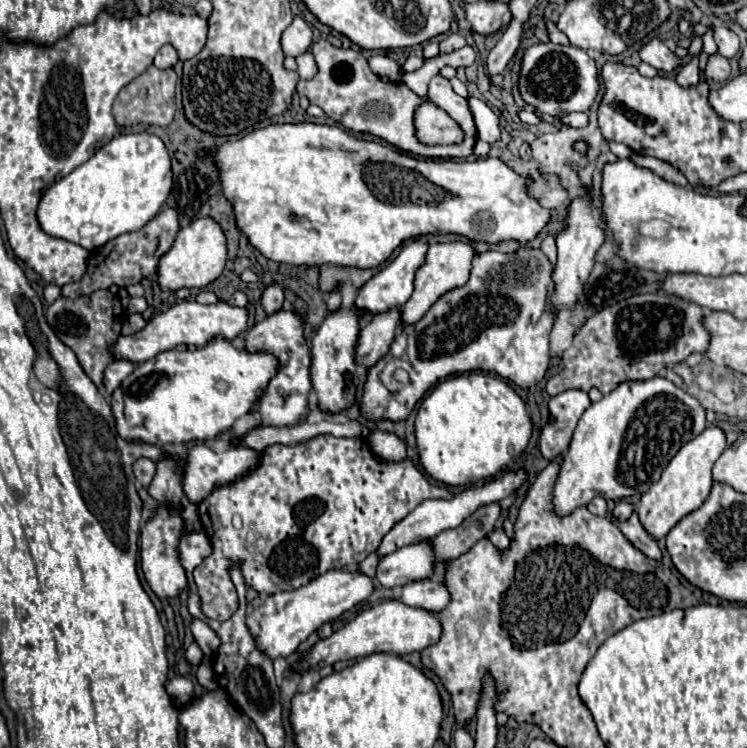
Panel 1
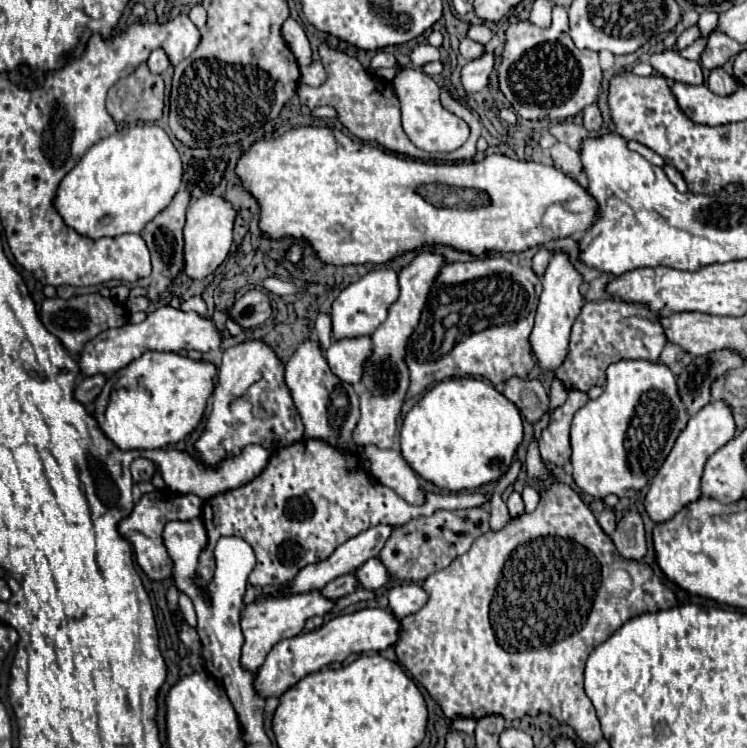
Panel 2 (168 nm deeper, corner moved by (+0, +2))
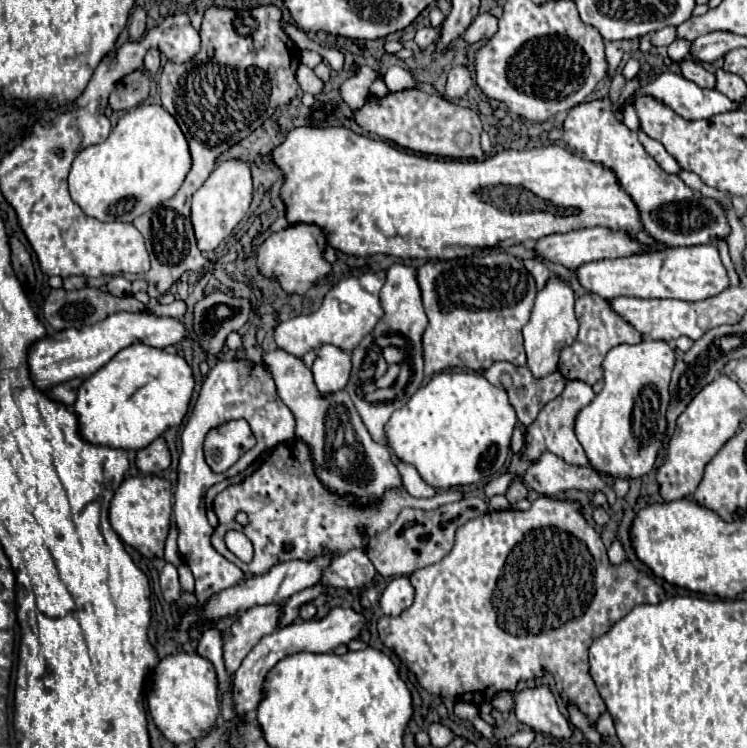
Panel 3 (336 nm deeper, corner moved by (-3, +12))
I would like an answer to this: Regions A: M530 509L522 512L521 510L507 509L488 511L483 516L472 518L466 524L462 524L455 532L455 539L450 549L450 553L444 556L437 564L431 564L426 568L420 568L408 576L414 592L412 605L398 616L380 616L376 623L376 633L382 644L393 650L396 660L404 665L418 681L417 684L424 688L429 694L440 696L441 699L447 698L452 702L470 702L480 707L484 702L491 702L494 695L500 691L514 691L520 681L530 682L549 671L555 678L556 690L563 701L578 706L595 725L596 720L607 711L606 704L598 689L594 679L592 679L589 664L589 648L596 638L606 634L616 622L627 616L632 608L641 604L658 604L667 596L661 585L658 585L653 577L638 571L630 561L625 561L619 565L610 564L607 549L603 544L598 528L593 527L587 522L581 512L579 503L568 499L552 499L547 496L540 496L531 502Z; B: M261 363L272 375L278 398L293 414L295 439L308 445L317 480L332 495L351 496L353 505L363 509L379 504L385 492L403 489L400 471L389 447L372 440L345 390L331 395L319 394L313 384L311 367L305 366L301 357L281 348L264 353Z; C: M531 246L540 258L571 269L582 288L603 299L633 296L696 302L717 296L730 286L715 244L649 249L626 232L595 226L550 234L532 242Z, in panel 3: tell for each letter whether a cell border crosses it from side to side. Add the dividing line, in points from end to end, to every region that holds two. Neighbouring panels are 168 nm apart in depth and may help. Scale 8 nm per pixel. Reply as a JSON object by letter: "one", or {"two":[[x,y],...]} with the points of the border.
{"A":"one","B":"one","C":{"two":[[648,248],[627,255],[604,257],[588,261],[582,263],[573,271]]}}

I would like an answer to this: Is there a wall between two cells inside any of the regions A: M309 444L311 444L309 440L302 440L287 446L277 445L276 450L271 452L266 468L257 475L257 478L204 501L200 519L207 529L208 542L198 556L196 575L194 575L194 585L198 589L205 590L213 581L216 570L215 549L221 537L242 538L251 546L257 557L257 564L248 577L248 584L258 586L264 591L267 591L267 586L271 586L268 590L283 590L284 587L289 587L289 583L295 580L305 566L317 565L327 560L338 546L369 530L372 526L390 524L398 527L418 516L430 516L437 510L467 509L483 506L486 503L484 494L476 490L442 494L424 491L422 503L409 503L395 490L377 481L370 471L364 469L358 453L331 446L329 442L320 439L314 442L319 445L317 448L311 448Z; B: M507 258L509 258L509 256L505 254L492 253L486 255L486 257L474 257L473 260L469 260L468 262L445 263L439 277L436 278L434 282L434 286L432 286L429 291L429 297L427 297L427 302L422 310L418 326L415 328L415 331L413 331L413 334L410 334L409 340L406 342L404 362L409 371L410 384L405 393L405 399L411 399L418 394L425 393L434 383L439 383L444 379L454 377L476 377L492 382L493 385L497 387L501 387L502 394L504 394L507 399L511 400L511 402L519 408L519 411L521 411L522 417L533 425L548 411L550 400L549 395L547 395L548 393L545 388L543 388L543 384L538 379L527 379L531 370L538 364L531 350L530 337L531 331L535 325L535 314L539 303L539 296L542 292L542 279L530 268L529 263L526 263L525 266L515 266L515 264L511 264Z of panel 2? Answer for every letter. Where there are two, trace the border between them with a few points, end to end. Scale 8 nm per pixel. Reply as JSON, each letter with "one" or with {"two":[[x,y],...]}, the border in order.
{"A":"one","B":{"two":[[526,379],[513,376],[500,386]]}}

